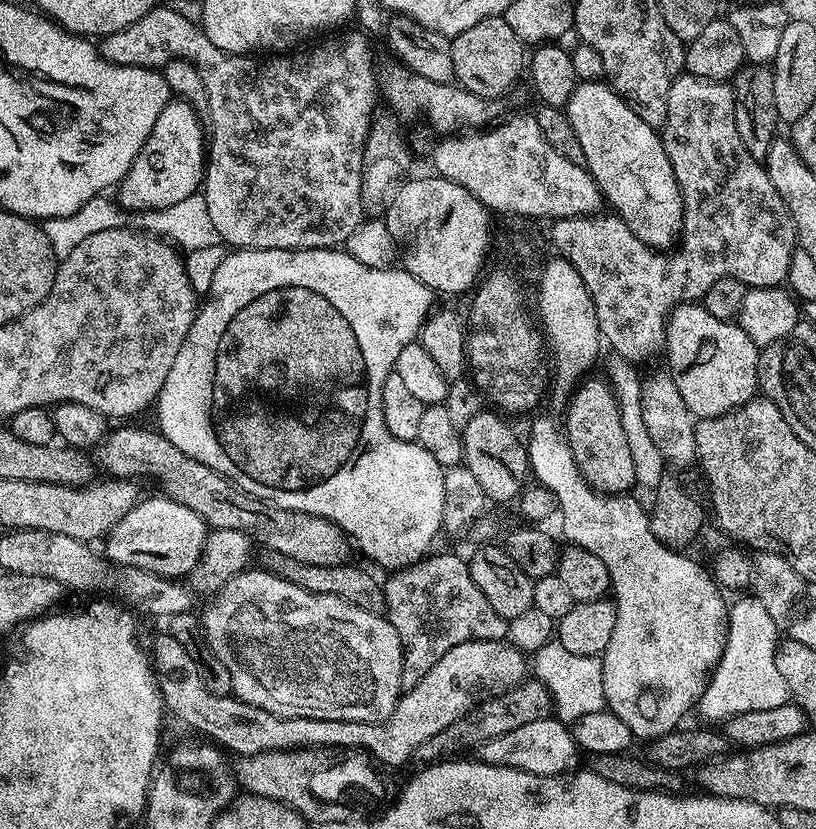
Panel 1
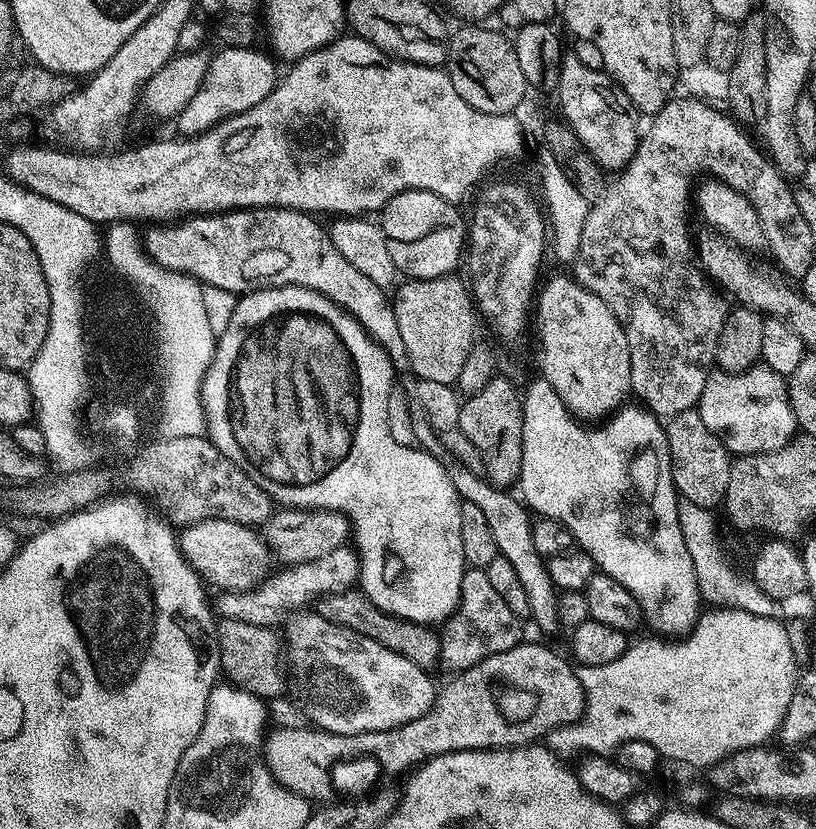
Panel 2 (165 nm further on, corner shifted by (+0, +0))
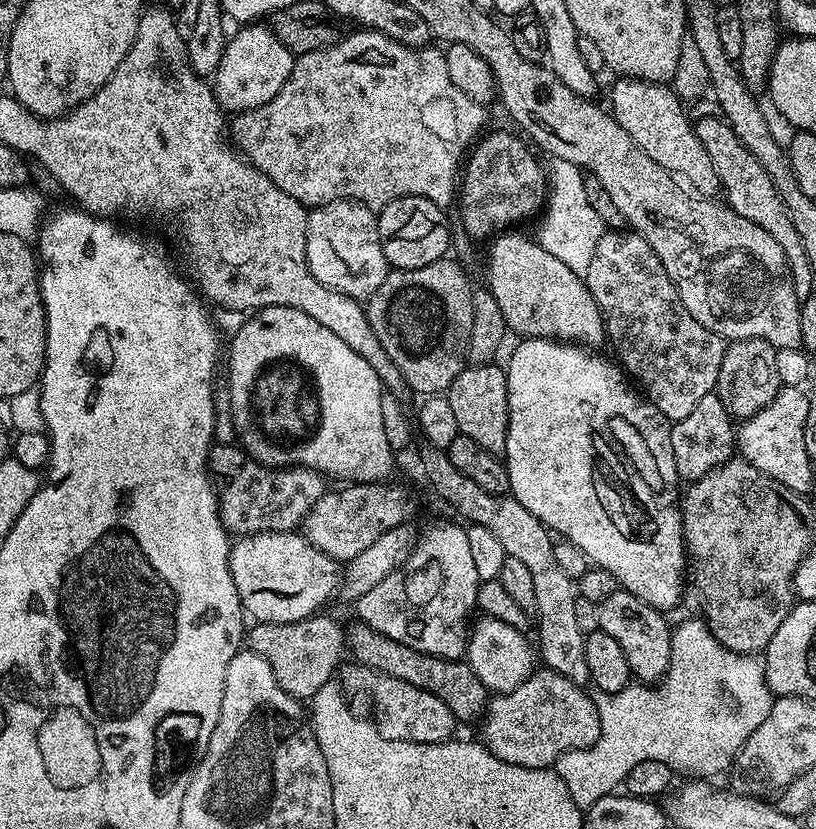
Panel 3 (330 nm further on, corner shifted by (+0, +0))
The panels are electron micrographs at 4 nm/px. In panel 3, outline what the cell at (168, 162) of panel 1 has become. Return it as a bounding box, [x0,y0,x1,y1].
[214,26,294,114]

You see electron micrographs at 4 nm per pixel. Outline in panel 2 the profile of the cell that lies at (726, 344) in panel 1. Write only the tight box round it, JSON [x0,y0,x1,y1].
[698,362,798,456]

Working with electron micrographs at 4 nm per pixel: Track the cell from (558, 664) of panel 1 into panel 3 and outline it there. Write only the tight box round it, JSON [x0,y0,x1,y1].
[554,619,774,810]

